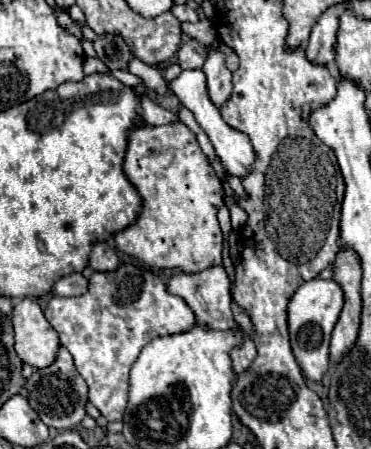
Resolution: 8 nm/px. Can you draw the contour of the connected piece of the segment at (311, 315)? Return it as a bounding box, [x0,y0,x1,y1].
[288,278,344,382]

